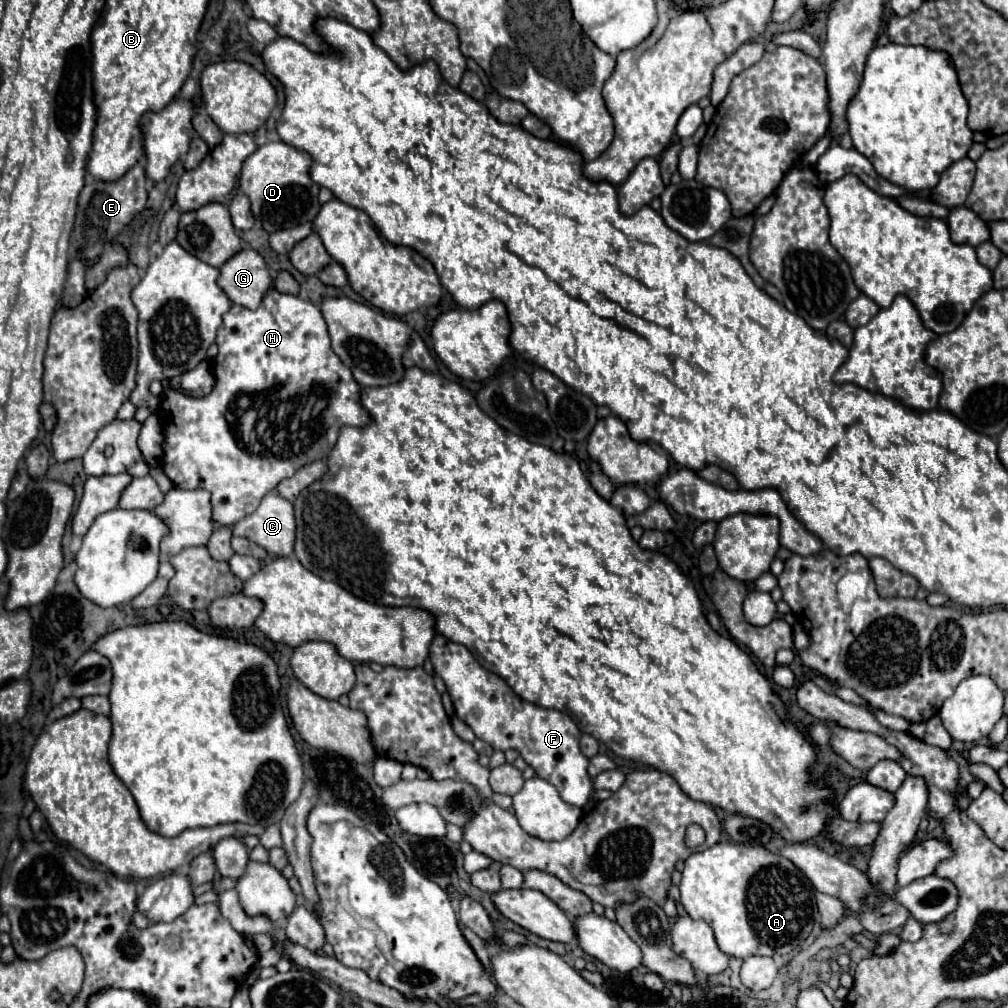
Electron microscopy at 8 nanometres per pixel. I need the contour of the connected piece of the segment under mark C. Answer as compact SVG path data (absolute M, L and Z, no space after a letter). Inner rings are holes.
M268 493L252 515L240 519L232 527L234 535L260 545L270 557L292 555L294 531L294 507L276 493Z

